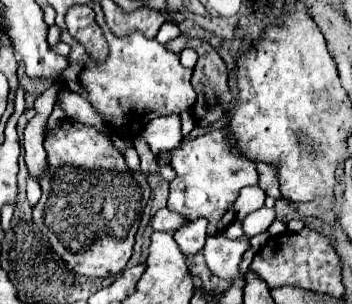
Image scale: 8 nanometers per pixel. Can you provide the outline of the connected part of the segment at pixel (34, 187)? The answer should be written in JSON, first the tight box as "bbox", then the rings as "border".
{"bbox":[26,177,41,206],"border":[[[31,177],[27,179],[26,194],[29,203],[34,206],[41,197],[41,187],[38,181]]]}

